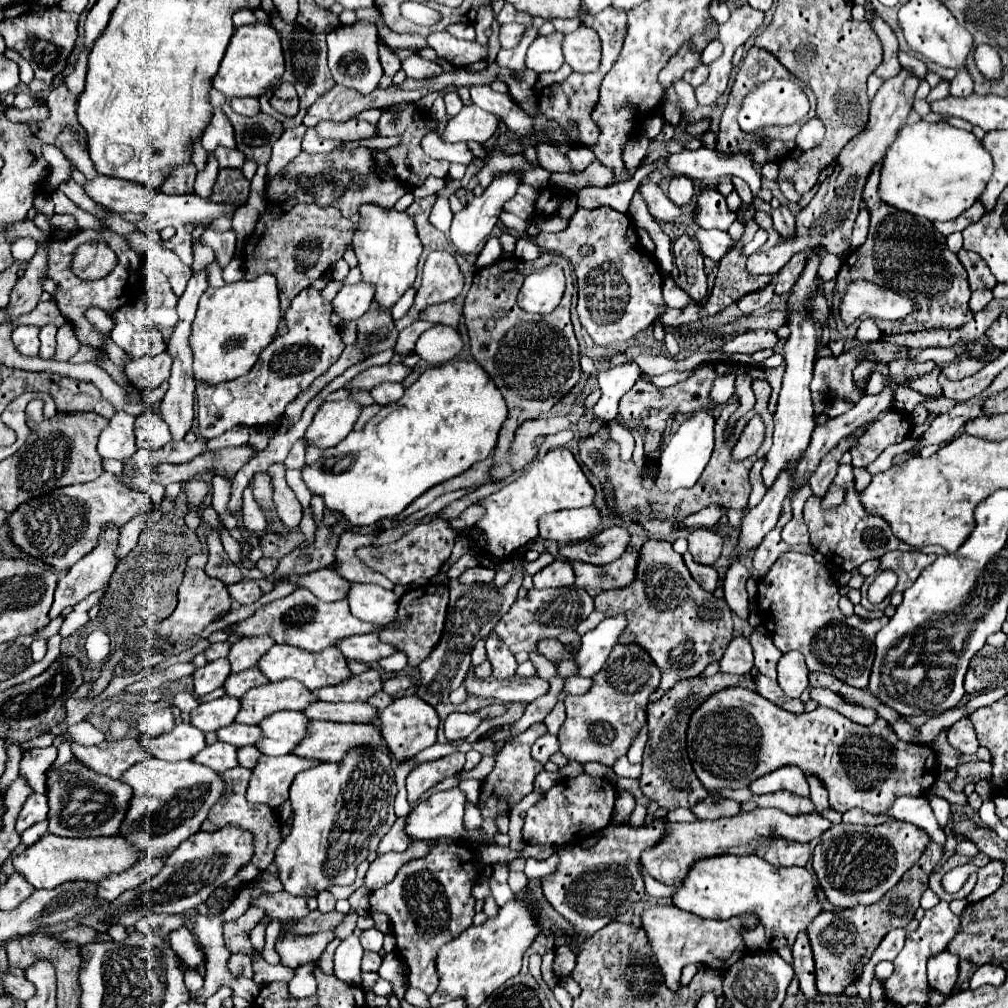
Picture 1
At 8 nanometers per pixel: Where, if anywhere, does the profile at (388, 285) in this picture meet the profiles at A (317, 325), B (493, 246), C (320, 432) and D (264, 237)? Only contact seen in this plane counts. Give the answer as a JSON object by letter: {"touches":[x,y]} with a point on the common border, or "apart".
{"A":"apart","B":"apart","C":"apart","D":{"touches":[352,236]}}

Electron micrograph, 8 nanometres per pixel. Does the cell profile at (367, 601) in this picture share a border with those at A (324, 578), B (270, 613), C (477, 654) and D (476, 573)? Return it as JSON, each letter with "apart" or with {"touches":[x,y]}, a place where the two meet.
{"A":{"touches":[348,591]},"B":{"touches":[359,618]},"C":"apart","D":"apart"}

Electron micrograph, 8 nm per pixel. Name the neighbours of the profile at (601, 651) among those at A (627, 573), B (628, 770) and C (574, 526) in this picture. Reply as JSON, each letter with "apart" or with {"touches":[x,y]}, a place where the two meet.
{"A":"apart","B":"apart","C":"apart"}

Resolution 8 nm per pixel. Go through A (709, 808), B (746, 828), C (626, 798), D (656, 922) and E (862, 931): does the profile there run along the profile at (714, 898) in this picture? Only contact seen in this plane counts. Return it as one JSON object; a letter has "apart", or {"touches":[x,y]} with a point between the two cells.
{"A":"apart","B":{"touches":[712,856]},"C":"apart","D":{"touches":[723,919]},"E":{"touches":[812,921]}}

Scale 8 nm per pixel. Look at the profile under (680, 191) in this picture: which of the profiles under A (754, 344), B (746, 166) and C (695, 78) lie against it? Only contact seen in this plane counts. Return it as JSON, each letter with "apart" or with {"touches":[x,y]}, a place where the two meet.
{"A":"apart","B":{"touches":[684,175]},"C":"apart"}

